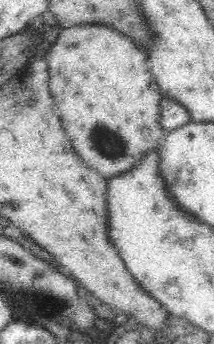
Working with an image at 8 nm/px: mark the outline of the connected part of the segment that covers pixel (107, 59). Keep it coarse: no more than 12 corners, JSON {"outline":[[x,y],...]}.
{"outline":[[105,25],[48,54],[65,136],[110,179],[163,144],[147,55]]}

